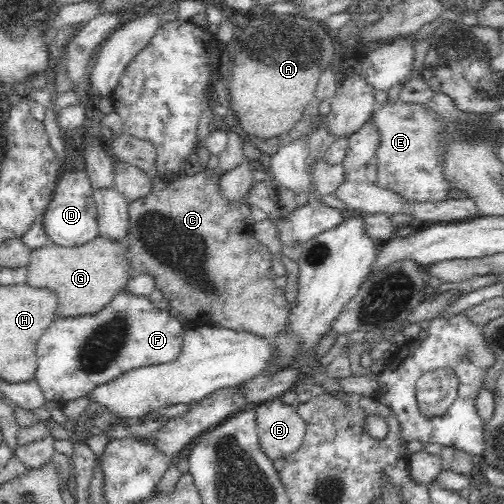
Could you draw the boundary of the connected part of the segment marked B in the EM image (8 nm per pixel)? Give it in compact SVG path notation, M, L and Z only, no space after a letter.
M278 398L259 403L254 409L257 416L258 437L266 457L270 460L285 458L300 448L305 438L305 422L296 412L295 405L288 405Z

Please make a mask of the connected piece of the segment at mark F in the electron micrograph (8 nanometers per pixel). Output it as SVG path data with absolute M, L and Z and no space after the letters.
M124 290L114 296L108 305L94 314L79 317L55 317L37 342L37 371L35 379L46 400L59 404L73 398L87 396L98 385L114 380L117 376L135 368L164 364L174 360L183 346L186 328L168 310L160 310L150 303L148 297L133 296Z

